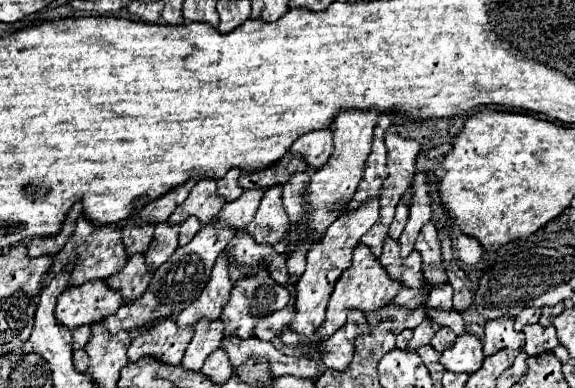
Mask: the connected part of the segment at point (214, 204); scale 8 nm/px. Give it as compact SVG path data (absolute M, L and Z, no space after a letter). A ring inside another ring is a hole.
M199 179L195 187L191 189L189 197L177 205L173 215L169 217L171 223L183 223L185 217L195 215L199 221L207 223L217 217L221 207L225 205L225 199L217 195L217 181L215 179Z

